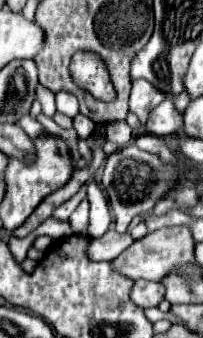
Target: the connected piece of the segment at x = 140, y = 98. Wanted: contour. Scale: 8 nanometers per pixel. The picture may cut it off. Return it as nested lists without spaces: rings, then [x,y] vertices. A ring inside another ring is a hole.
[[[144,78],[132,80],[130,110],[140,118],[140,122],[144,122],[148,118],[148,112],[156,108],[164,98],[168,98],[168,94],[164,94],[162,90],[156,90],[156,86],[150,86],[148,82],[144,82]]]

